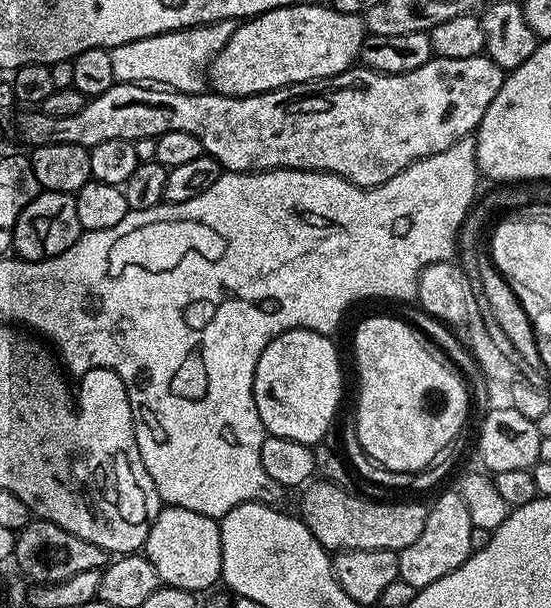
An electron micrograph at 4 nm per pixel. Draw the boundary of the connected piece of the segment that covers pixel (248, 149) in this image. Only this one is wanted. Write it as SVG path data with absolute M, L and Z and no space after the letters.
M434 56L429 62L422 64L422 68L414 68L414 72L388 74L388 158L384 158L384 162L372 162L372 75L375 72L367 68L353 68L351 70L343 70L340 74L334 75L333 78L319 78L316 82L299 82L293 86L284 86L281 90L267 90L265 94L251 94L245 98L235 98L234 96L226 96L225 94L215 92L187 94L181 90L170 90L151 84L117 82L115 86L111 86L106 92L102 92L102 96L87 99L82 112L77 112L75 116L58 116L55 118L54 116L46 116L43 109L40 108L25 109L23 111L24 115L16 122L16 130L20 133L21 140L28 145L28 148L45 146L46 144L78 144L79 146L91 148L102 144L102 140L118 140L119 138L130 138L133 140L149 138L149 140L155 140L161 138L166 132L190 132L190 136L198 136L205 155L219 162L221 167L228 172L318 170L325 174L336 174L340 178L345 178L347 182L354 183L355 186L367 188L390 180L390 176L402 172L402 168L406 168L411 162L417 162L420 158L425 158L426 156L441 154L443 150L450 148L458 140L469 137L475 131L476 127L480 125L482 116L486 116L486 108L490 108L494 96L498 96L498 88L502 88L506 77L506 71L498 68L498 64L494 64L494 60L490 60L486 56L463 58L462 60L450 60L449 58L437 58Z

